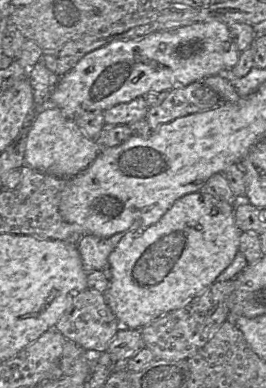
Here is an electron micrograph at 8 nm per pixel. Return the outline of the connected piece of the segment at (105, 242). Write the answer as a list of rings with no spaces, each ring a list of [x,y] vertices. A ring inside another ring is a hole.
[[[120,232],[108,238],[83,235],[79,239],[76,247],[87,274],[94,270],[108,271],[108,257],[124,234]]]

